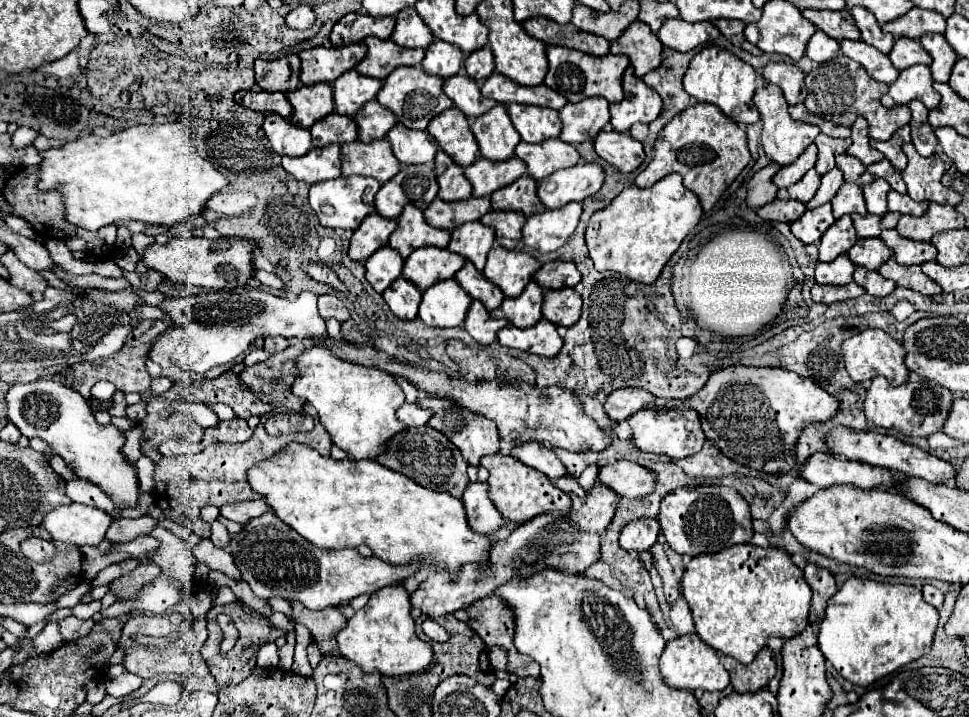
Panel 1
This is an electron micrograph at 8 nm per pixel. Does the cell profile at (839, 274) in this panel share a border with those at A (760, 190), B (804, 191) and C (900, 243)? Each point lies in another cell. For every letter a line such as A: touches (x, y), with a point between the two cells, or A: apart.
A: apart
B: apart
C: apart

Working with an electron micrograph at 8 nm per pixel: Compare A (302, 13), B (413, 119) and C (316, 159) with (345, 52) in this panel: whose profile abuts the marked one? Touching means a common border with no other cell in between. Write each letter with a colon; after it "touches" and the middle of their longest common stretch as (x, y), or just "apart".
A: apart
B: apart
C: apart

